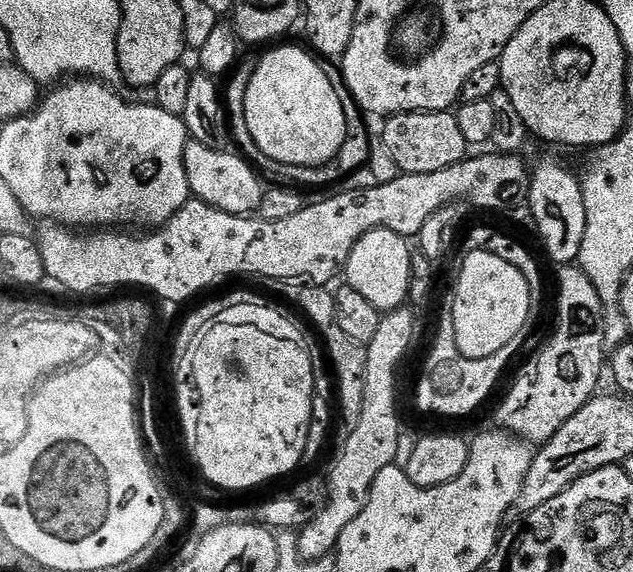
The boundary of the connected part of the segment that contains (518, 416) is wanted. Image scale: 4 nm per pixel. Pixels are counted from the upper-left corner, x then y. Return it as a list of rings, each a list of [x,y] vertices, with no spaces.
[[[565,264],[557,274],[557,331],[553,339],[522,368],[509,390],[509,395],[501,402],[497,410],[500,429],[515,438],[530,444],[544,444],[582,410],[598,393],[597,385],[601,382],[601,369],[607,366],[607,347],[605,345],[605,311],[599,292],[595,292],[595,284],[581,271],[580,265]]]

